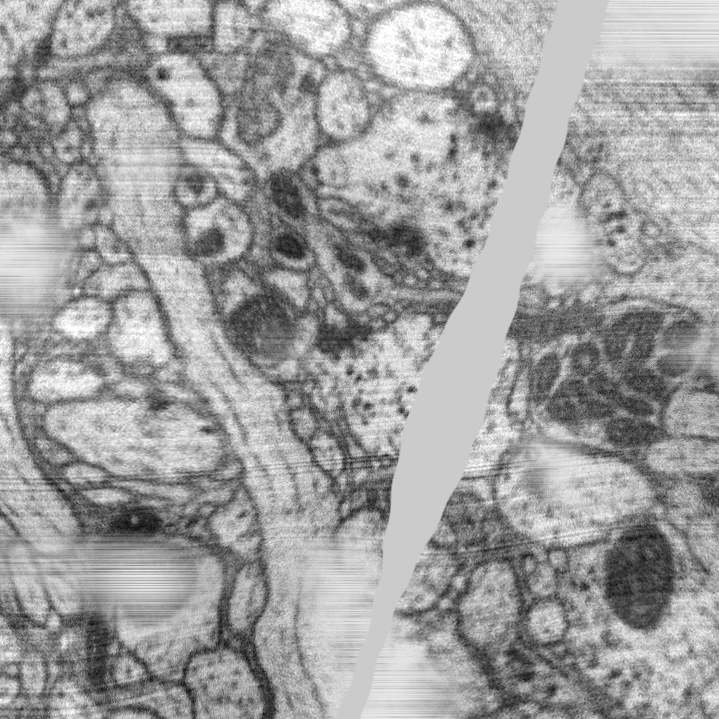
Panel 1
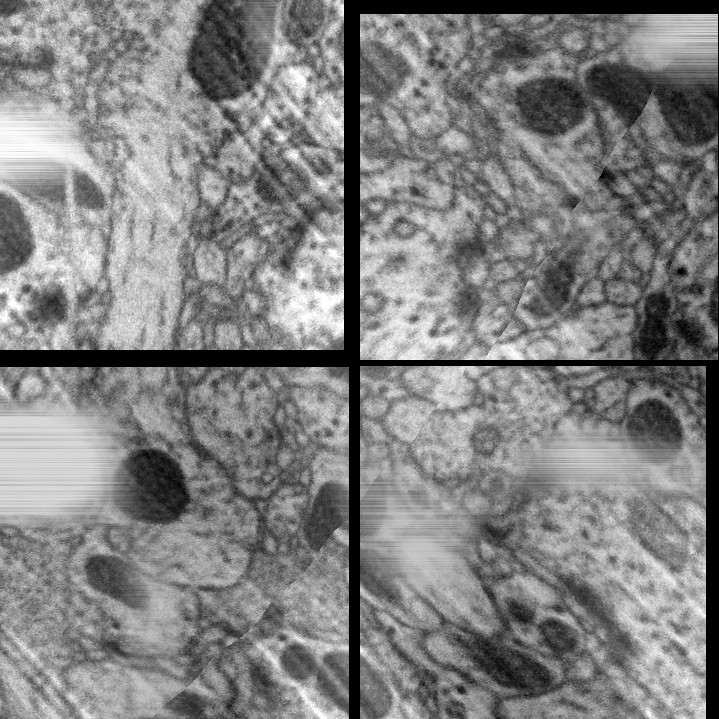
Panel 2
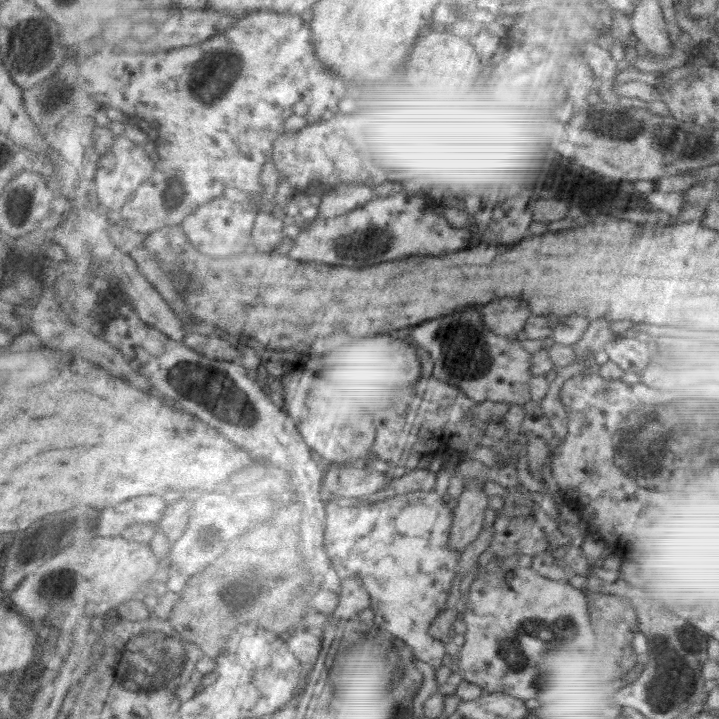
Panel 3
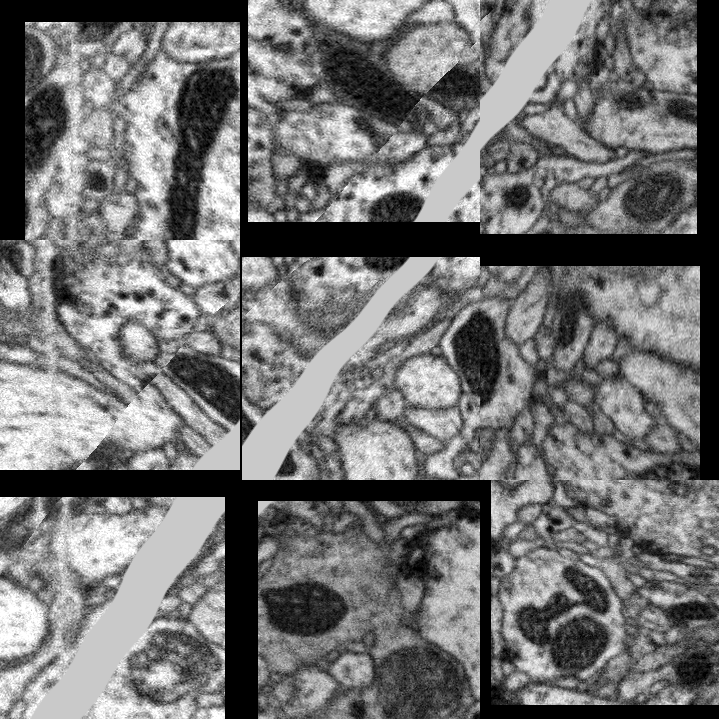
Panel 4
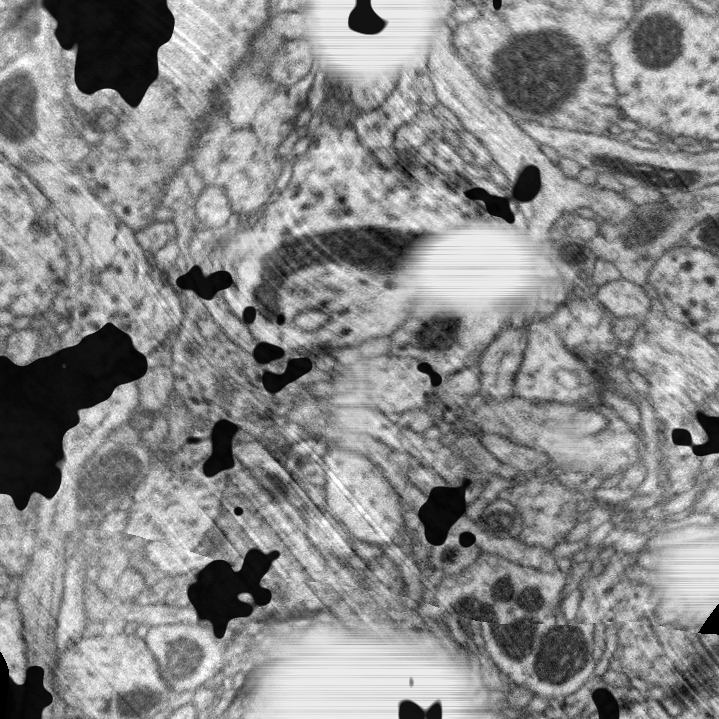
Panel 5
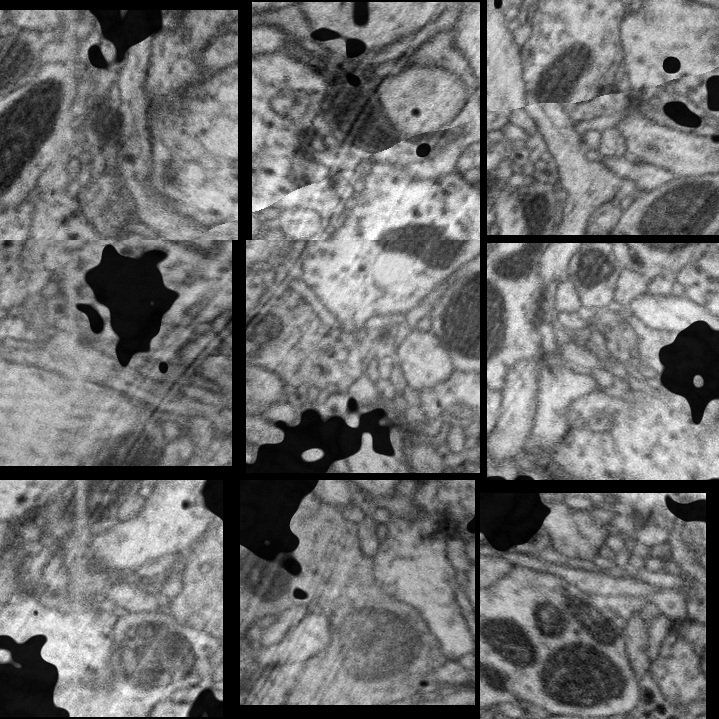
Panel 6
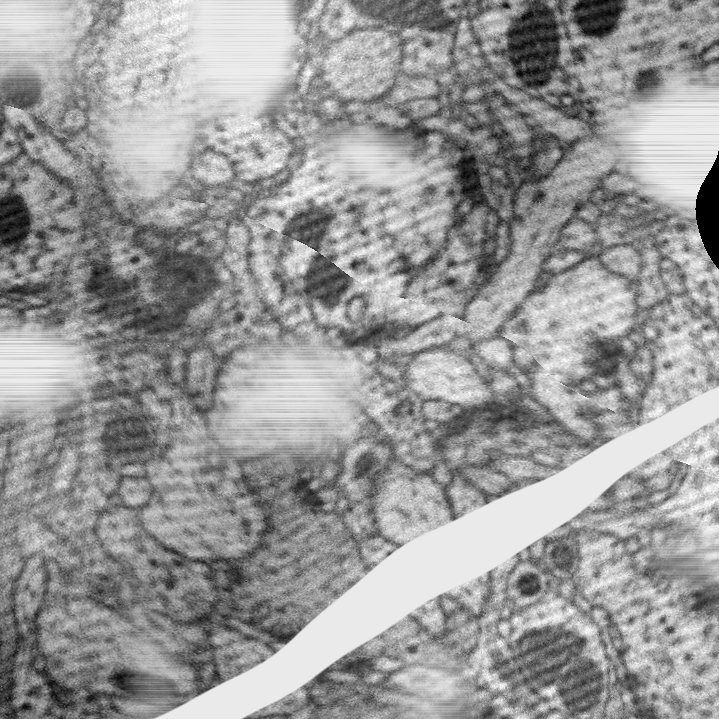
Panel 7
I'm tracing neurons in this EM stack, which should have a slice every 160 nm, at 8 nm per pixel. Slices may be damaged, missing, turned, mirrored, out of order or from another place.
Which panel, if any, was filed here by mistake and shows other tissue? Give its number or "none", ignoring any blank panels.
1

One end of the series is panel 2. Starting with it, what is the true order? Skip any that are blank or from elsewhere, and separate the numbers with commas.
2, 7, 5, 6, 4, 3

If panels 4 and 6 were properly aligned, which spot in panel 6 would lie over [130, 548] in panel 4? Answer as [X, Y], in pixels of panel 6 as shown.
[146, 558]

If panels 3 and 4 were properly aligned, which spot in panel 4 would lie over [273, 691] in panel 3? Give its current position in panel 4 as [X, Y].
[329, 708]

